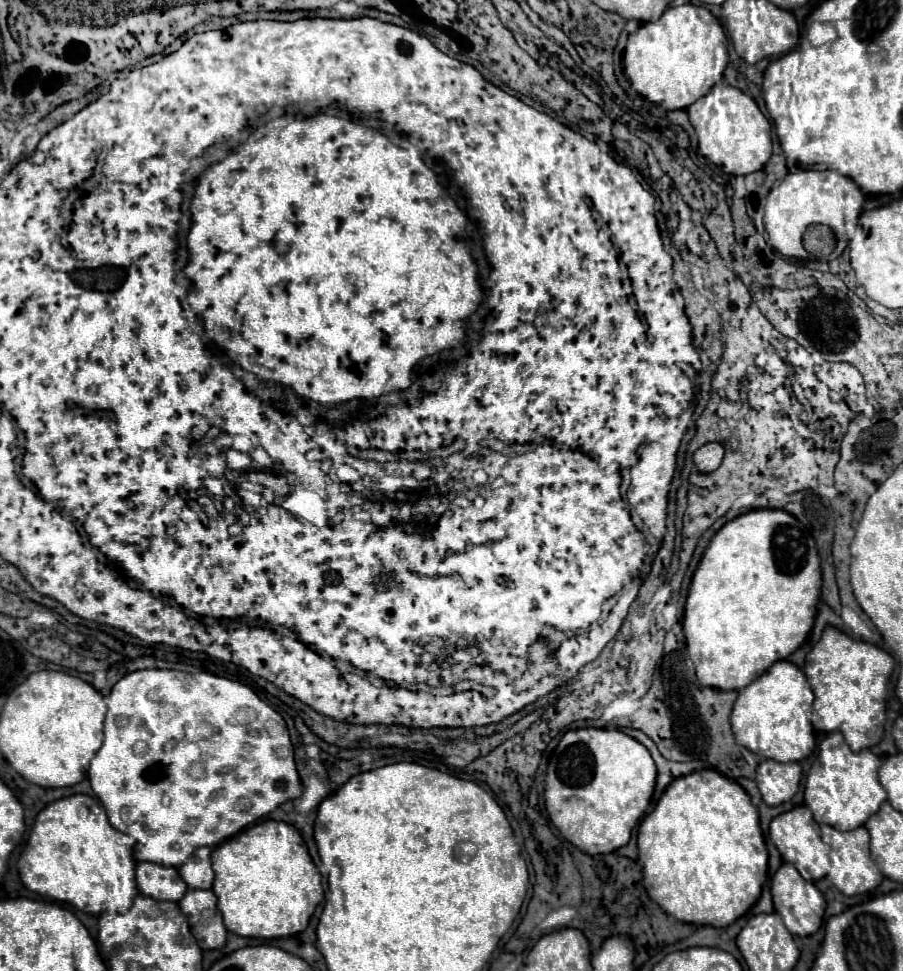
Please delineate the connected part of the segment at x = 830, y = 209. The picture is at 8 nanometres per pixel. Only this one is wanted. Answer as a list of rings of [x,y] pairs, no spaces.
[[[797,171],[789,173],[769,191],[763,223],[777,253],[791,259],[807,259],[809,253],[803,249],[805,229],[811,223],[825,223],[835,233],[837,241],[847,243],[855,233],[863,201],[865,197],[861,189],[837,171]]]

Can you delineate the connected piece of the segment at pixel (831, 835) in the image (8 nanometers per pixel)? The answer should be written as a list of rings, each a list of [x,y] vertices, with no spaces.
[[[821,825],[821,837],[823,837],[823,843],[829,845],[829,859],[831,859],[829,881],[843,895],[859,895],[859,893],[873,891],[883,881],[883,875],[879,871],[879,867],[871,859],[871,853],[869,853],[869,831],[865,827],[857,827],[853,831],[841,833],[841,831],[835,831],[829,825]]]

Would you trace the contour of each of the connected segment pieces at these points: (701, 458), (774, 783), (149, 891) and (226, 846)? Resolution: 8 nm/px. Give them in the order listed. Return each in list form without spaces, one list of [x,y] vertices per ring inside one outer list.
[[[705,443],[701,449],[695,451],[693,461],[701,473],[711,473],[721,465],[723,455],[725,455],[725,447],[721,443]]]
[[[761,761],[757,767],[755,783],[763,795],[767,805],[781,805],[789,801],[801,781],[801,765],[799,763],[777,763],[777,761]]]
[[[157,863],[137,865],[137,887],[139,893],[157,901],[181,901],[187,891],[187,885],[183,883],[175,867],[165,867]]]
[[[261,821],[227,839],[211,853],[217,907],[231,933],[241,937],[277,939],[301,933],[315,907],[323,901],[321,875],[293,825]]]

